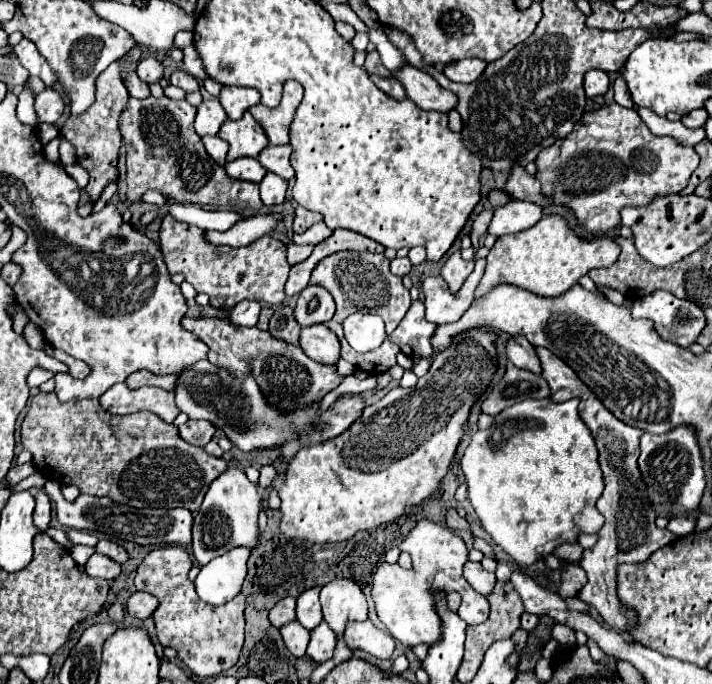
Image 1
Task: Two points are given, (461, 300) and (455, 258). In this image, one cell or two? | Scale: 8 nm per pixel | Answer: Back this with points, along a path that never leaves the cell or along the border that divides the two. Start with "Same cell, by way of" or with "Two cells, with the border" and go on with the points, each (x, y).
Two cells, with the border (439, 274), (445, 279), (449, 292), (459, 292), (468, 275), (474, 270), (475, 261)

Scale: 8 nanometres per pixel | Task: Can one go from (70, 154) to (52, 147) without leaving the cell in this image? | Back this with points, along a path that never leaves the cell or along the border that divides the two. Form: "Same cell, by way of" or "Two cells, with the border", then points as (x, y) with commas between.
Two cells, with the border (63, 138), (63, 141), (61, 142), (59, 148), (60, 159), (63, 163), (63, 166)

